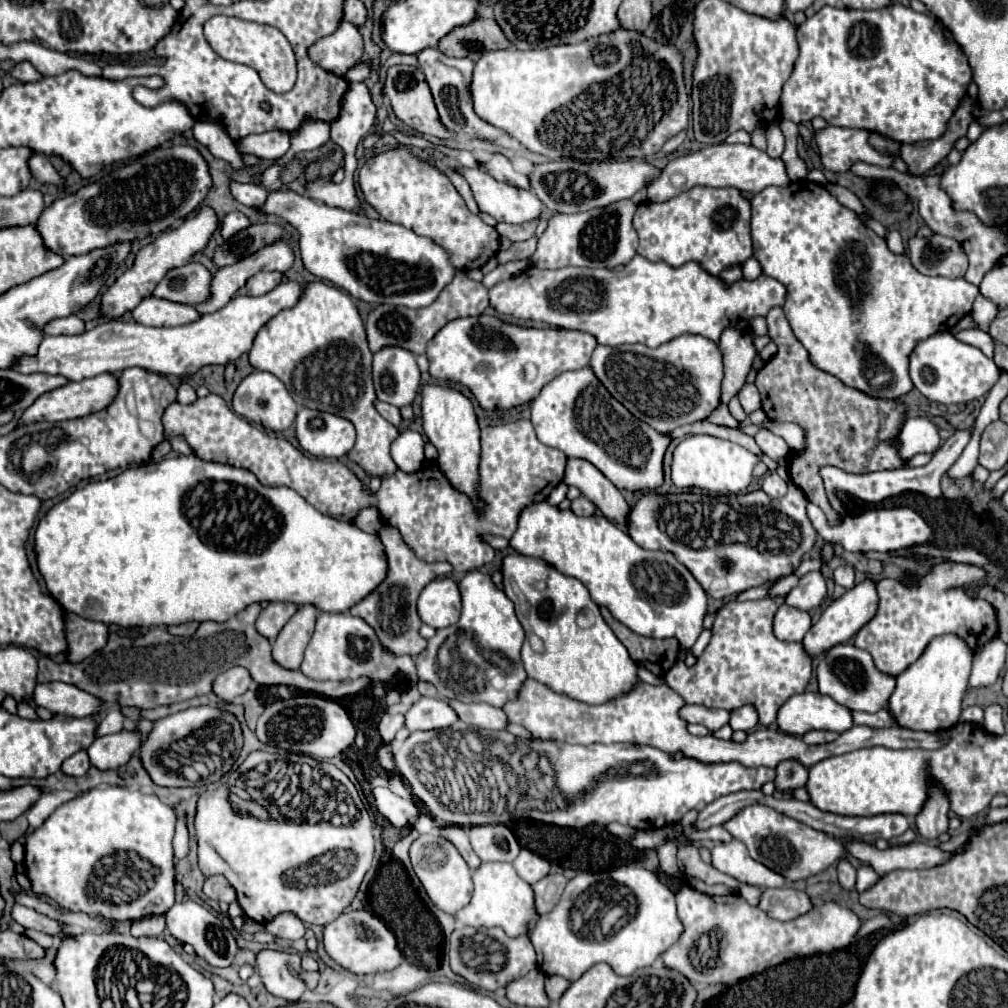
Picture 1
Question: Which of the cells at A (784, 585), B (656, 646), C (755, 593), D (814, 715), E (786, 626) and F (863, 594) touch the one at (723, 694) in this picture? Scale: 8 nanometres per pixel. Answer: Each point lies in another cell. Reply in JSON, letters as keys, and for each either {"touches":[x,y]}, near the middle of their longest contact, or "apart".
{"A":{"touches":[774,597]},"B":{"touches":[670,667]},"C":{"touches":[749,600]},"D":{"touches":[784,702]},"E":{"touches":[774,633]},"F":{"touches":[805,650]}}

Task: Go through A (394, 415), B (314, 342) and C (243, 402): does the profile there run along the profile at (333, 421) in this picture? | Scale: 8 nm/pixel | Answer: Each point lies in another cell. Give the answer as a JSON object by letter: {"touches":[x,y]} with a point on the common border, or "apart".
{"A":"apart","B":{"touches":[338,416]},"C":{"touches":[296,415]}}

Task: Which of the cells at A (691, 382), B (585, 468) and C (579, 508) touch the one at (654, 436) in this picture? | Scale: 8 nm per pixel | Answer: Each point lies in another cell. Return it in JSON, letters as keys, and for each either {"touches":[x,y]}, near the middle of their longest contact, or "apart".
{"A":{"touches":[624,406]},"B":{"touches":[598,470]},"C":"apart"}

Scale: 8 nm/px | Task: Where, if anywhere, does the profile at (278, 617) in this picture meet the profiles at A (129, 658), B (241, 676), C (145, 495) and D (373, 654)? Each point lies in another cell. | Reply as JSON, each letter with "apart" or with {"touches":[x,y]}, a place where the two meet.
{"A":{"touches":[258,631]},"B":"apart","C":{"touches":[285,601]},"D":"apart"}

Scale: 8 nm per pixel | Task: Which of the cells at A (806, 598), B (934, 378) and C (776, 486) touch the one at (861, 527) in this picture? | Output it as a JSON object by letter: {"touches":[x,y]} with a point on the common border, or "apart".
{"A":"apart","B":"apart","C":"apart"}

